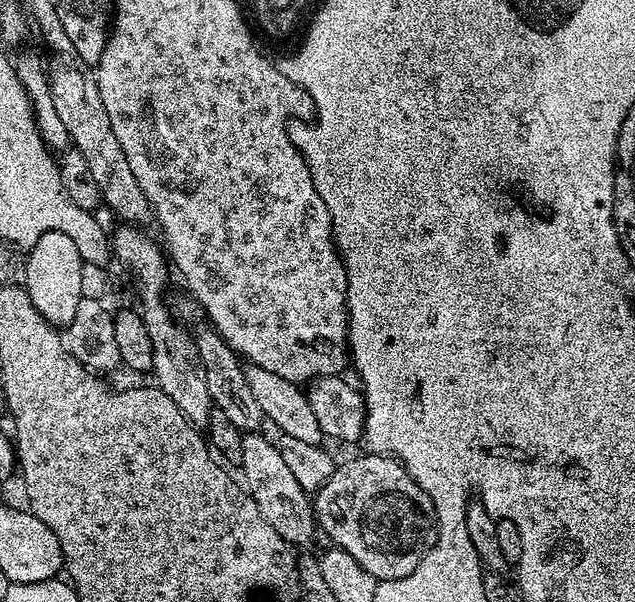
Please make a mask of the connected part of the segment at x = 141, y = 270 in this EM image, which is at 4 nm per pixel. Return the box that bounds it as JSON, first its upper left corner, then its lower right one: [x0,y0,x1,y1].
[111,223,215,431]

